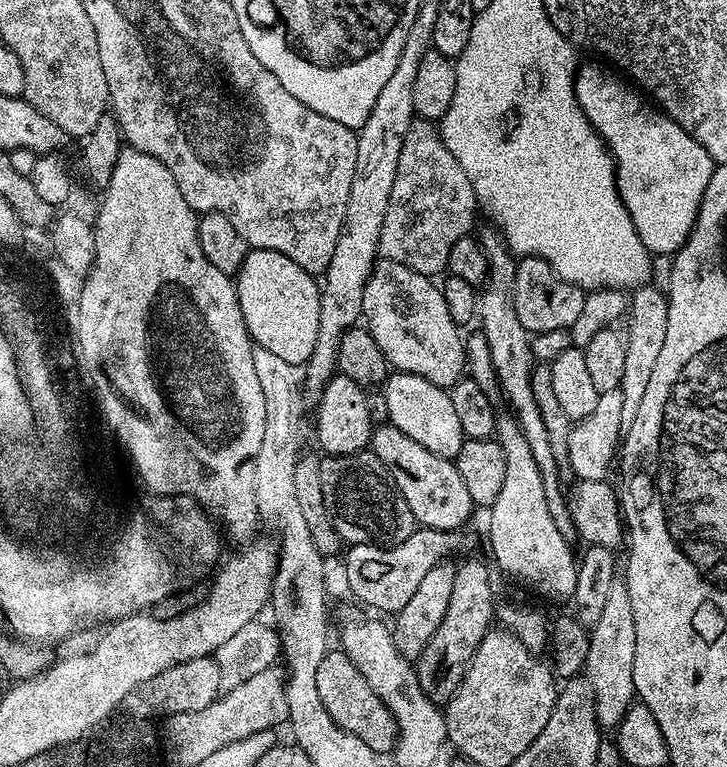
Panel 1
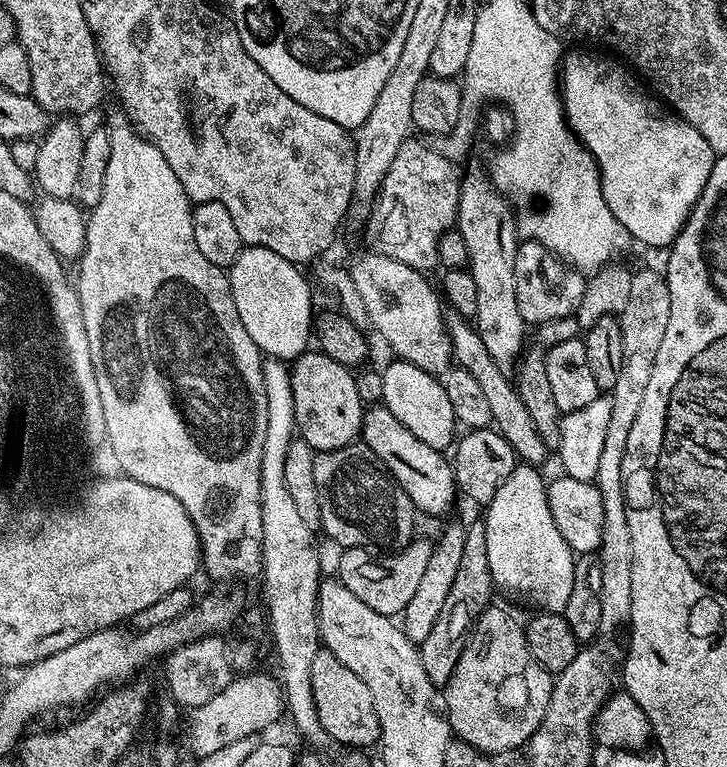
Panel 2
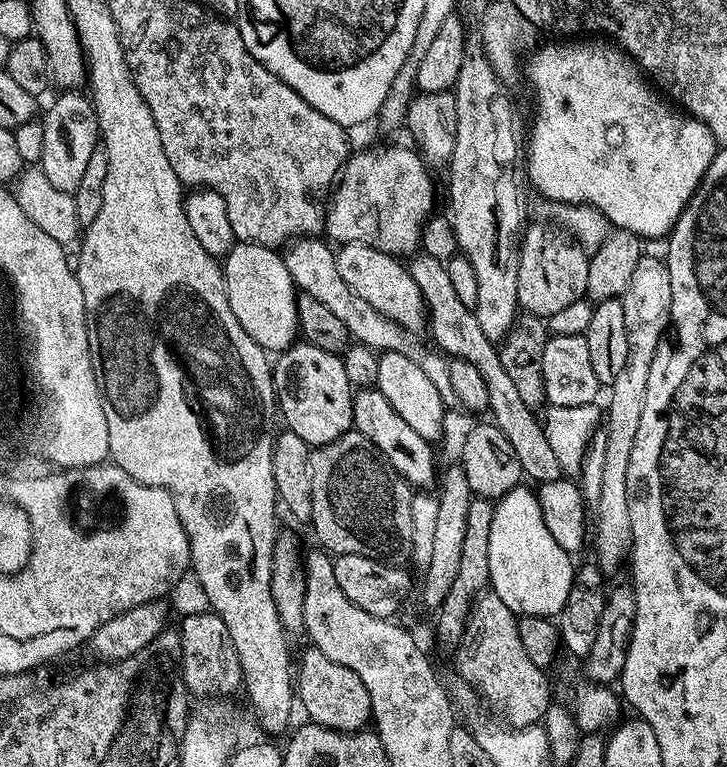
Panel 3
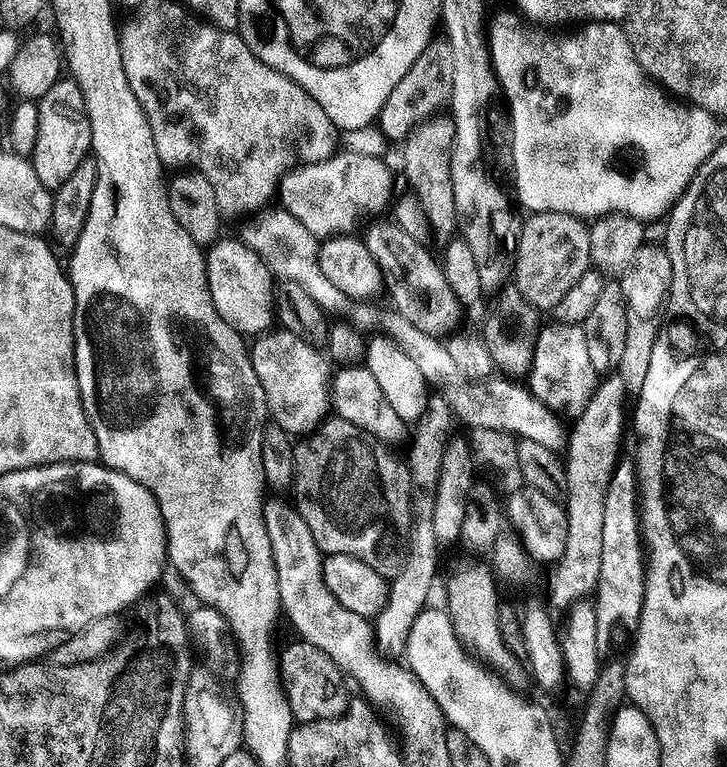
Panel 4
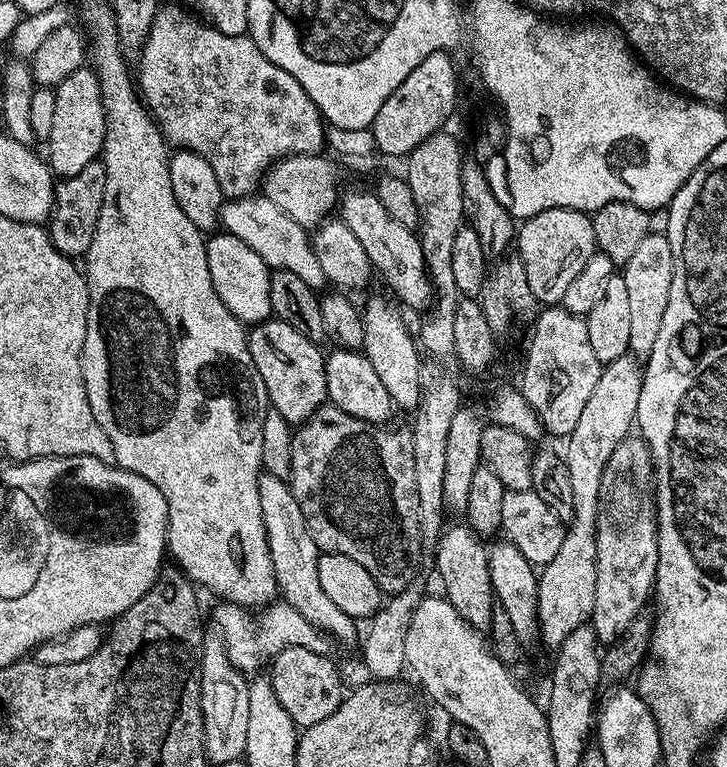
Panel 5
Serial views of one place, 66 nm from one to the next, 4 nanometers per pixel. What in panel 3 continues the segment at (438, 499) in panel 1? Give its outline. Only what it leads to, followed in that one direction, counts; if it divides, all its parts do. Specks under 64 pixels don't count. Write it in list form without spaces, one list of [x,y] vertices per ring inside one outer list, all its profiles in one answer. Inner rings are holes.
[[[361,388],[353,395],[352,426],[355,431],[370,438],[370,442],[374,442],[374,446],[386,457],[390,466],[394,466],[394,470],[413,489],[426,490],[437,483],[438,467],[436,468],[436,456],[432,453],[433,445],[402,419],[398,410],[394,410],[394,406],[386,402],[379,388]]]

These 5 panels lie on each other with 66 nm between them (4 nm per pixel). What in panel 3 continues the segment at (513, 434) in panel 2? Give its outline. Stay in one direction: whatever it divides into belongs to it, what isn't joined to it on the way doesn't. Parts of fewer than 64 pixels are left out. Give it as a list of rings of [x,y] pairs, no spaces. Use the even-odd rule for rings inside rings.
[[[422,252],[409,261],[408,269],[414,282],[421,289],[426,305],[428,331],[430,330],[433,340],[438,344],[437,349],[453,359],[470,362],[472,366],[477,367],[482,378],[485,379],[488,412],[492,414],[491,419],[496,428],[502,430],[502,434],[509,439],[514,454],[518,457],[521,473],[527,479],[530,477],[536,480],[535,483],[538,484],[561,479],[563,472],[550,442],[546,439],[539,417],[519,397],[515,383],[502,367],[499,349],[492,340],[486,338],[475,311],[463,306],[459,301],[458,294],[451,285],[447,265]]]

